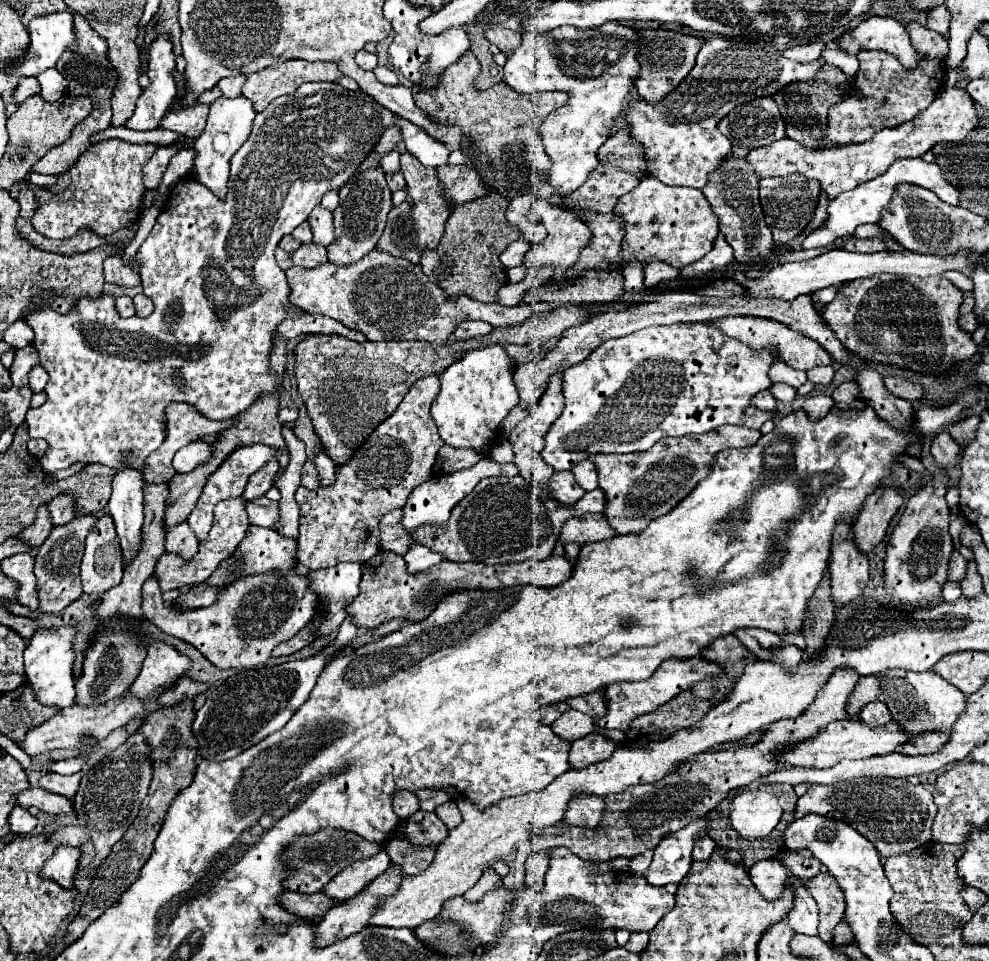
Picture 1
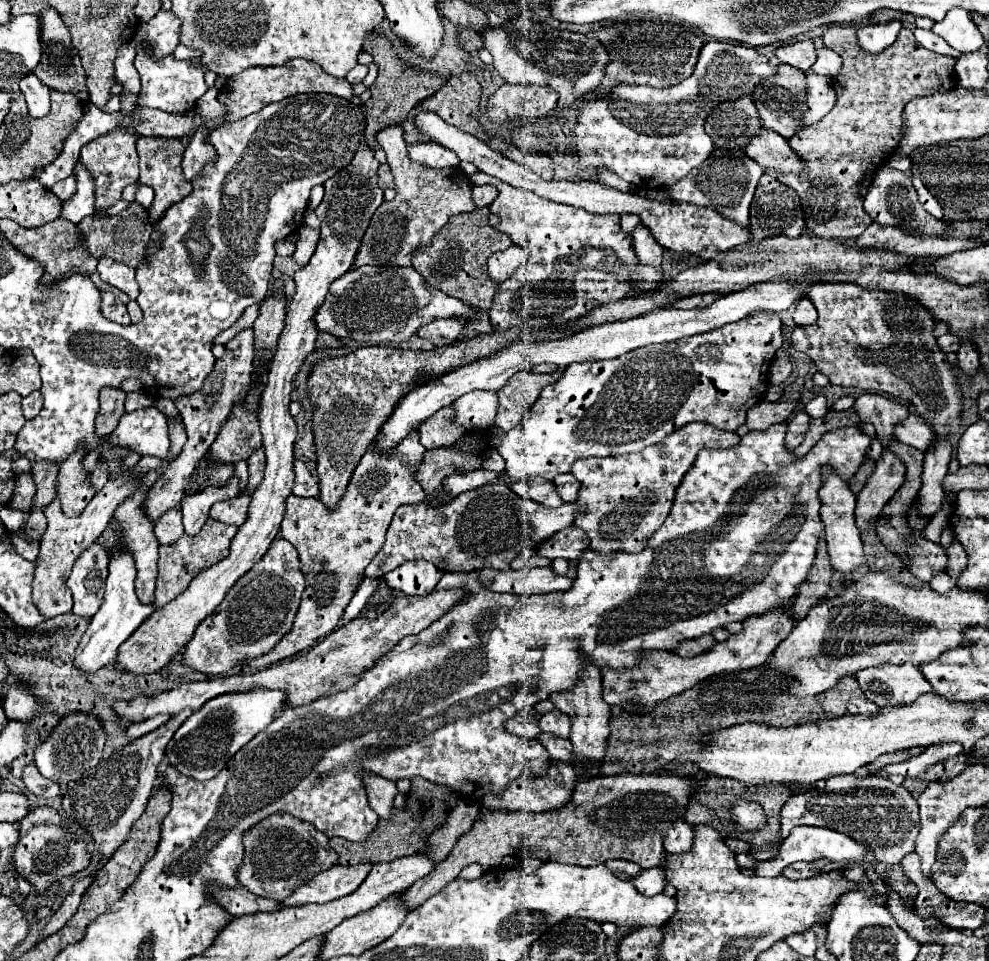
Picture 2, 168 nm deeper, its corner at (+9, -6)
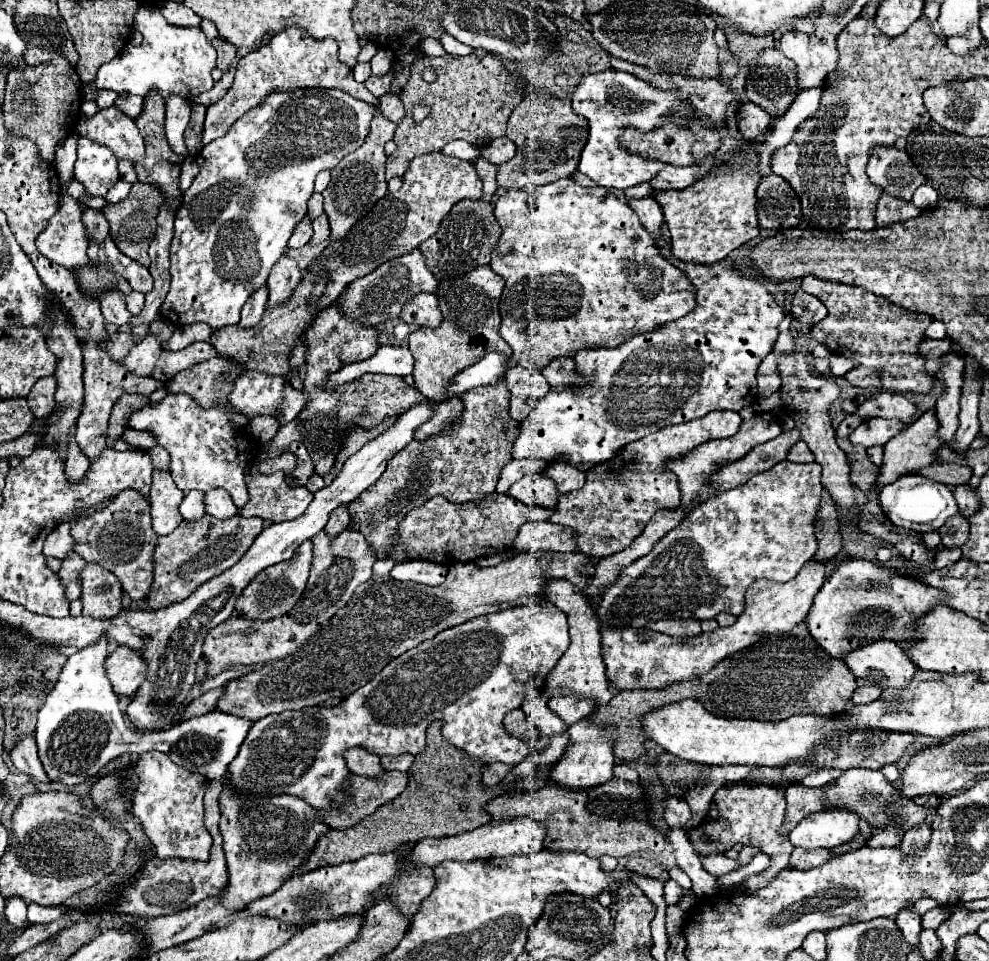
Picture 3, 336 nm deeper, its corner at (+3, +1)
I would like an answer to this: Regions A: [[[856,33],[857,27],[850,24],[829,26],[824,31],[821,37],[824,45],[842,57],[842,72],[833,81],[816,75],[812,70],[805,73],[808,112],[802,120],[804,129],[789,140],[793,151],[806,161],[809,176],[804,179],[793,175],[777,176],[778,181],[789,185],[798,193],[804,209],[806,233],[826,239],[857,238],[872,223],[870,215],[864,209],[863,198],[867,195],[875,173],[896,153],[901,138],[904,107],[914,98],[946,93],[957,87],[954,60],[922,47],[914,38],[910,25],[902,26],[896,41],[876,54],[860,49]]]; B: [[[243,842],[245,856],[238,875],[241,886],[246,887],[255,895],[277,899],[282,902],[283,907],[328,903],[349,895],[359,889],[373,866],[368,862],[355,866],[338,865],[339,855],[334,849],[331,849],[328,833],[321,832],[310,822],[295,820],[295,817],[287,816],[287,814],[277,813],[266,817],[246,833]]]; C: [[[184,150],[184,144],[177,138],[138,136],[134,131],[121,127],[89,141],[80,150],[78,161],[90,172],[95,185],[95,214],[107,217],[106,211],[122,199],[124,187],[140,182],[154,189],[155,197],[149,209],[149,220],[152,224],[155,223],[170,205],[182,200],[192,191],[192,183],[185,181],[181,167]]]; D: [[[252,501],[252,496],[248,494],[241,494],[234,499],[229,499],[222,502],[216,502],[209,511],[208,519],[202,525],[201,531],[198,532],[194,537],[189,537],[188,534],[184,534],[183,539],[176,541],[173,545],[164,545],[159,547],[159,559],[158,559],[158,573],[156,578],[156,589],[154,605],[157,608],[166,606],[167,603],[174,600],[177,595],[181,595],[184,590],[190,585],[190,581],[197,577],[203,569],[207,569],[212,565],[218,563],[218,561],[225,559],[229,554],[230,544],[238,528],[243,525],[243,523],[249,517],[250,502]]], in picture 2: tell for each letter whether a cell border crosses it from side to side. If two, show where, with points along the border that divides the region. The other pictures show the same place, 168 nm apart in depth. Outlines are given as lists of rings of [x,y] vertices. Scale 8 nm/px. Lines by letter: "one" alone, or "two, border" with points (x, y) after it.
A: two, border (832, 81), (836, 95), (833, 106), (819, 120), (804, 126)
B: two, border (337, 864), (324, 871), (320, 871), (281, 901)
C: two, border (138, 136), (135, 140), (135, 148), (138, 155), (139, 181)
D: two, border (208, 516), (234, 525), (237, 528)

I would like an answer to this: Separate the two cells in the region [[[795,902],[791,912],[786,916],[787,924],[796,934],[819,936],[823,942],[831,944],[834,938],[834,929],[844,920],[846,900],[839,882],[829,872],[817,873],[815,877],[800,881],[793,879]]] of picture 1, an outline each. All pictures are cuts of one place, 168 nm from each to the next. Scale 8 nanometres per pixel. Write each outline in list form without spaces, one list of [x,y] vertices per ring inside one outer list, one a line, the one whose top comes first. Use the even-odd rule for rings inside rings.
[[[819,872],[815,877],[801,882],[811,898],[817,902],[819,938],[831,944],[835,927],[844,920],[846,908],[844,891],[829,872]]]
[[[793,879],[795,902],[791,912],[786,916],[787,924],[796,934],[819,936],[818,908],[815,899],[811,898],[807,888],[798,879]]]

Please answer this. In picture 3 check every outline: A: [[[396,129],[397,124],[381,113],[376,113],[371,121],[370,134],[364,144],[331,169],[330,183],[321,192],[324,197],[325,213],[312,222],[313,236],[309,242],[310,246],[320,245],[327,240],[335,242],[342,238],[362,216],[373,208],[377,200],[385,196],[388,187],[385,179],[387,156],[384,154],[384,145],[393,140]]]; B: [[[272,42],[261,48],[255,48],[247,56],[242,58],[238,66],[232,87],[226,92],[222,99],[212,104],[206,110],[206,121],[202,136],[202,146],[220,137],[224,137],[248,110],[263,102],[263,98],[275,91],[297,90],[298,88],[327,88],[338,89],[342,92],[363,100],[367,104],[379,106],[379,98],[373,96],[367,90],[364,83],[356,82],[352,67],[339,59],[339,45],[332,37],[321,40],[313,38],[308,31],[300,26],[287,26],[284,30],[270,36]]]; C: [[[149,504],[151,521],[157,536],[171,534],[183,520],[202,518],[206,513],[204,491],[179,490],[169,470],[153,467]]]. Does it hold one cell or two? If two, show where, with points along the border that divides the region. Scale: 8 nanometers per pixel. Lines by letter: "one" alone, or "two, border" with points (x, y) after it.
A: two, border (325, 212), (330, 231), (328, 239)
B: one
C: two, border (186, 492), (178, 507), (179, 515), (183, 519)

